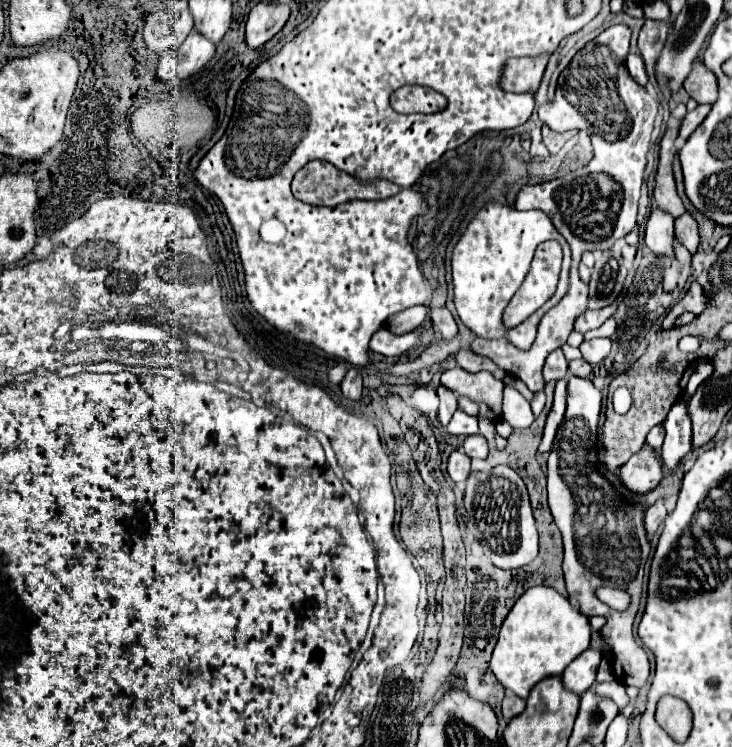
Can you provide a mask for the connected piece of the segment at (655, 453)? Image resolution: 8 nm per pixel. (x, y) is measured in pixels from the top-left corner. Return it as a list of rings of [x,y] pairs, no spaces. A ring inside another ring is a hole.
[[[645,444],[641,452],[633,454],[629,462],[621,466],[619,478],[631,492],[643,494],[653,490],[663,478],[663,460],[659,456],[659,450]]]

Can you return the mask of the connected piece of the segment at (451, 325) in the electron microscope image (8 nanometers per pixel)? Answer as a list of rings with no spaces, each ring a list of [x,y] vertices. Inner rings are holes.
[[[431,308],[429,318],[431,318],[431,322],[433,322],[433,326],[435,326],[435,330],[439,332],[441,338],[453,340],[457,336],[455,320],[453,320],[453,316],[447,308]]]

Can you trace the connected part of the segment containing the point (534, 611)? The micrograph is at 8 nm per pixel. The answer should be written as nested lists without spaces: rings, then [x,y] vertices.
[[[533,586],[523,592],[507,614],[491,658],[491,670],[497,680],[513,690],[519,698],[527,698],[531,688],[553,674],[561,674],[583,650],[589,648],[591,626],[571,602],[551,586]]]

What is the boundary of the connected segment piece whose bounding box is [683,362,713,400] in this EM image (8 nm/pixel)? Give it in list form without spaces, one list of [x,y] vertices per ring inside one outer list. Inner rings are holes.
[[[703,362],[703,364],[699,364],[697,366],[697,370],[691,374],[691,380],[689,380],[689,384],[687,384],[687,388],[685,388],[685,394],[683,394],[683,400],[689,400],[693,394],[695,394],[695,390],[697,390],[697,386],[707,378],[707,376],[711,376],[711,372],[713,372],[713,366],[709,364],[709,362]]]

